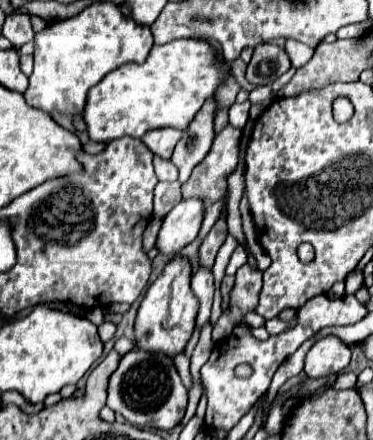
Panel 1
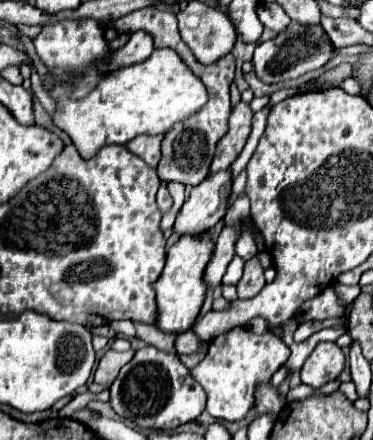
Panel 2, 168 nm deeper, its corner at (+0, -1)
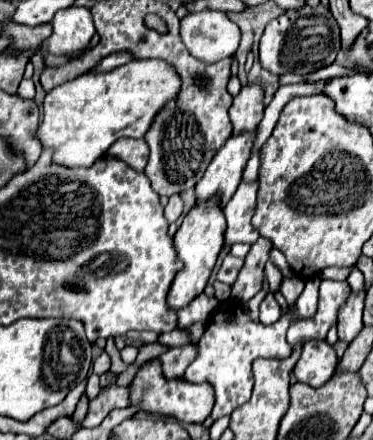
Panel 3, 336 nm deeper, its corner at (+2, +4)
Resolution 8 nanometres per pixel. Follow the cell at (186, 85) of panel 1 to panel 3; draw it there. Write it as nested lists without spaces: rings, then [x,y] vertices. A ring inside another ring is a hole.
[[[130,60],[128,64],[114,68],[112,72],[88,72],[78,76],[72,82],[66,82],[52,92],[46,94],[44,100],[44,116],[42,124],[36,130],[36,138],[40,140],[42,148],[52,148],[52,164],[60,164],[66,168],[78,166],[92,166],[118,138],[142,138],[152,124],[152,116],[180,90],[180,80],[176,72],[172,72],[170,64],[164,60]]]

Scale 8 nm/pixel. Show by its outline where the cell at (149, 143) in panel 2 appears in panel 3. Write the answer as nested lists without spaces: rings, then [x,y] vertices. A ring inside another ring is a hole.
[[[124,138],[118,140],[116,144],[112,144],[112,148],[106,152],[108,158],[118,158],[122,162],[126,162],[132,170],[142,172],[144,164],[148,162],[148,146],[144,144],[144,140],[132,140],[132,138]]]

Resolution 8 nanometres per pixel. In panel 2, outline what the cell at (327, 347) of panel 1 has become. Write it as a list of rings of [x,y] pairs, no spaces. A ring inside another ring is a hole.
[[[322,341],[316,345],[316,349],[302,365],[302,371],[300,371],[302,383],[310,387],[322,387],[324,383],[336,379],[342,373],[344,365],[346,365],[346,357],[342,349],[336,343]]]

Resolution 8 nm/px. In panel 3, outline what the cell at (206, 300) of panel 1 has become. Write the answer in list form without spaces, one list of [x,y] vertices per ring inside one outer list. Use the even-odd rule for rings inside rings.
[[[242,182],[230,202],[224,206],[224,216],[228,220],[226,246],[232,246],[234,242],[254,244],[258,240],[260,234],[250,222],[256,208],[256,192],[258,182]]]

